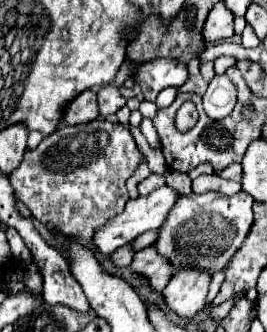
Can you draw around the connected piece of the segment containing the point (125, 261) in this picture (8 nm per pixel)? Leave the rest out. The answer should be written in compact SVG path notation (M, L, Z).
M128 243L128 245L124 245L112 253L112 263L126 267L132 263L132 257L134 257L134 247L132 247L132 243Z

